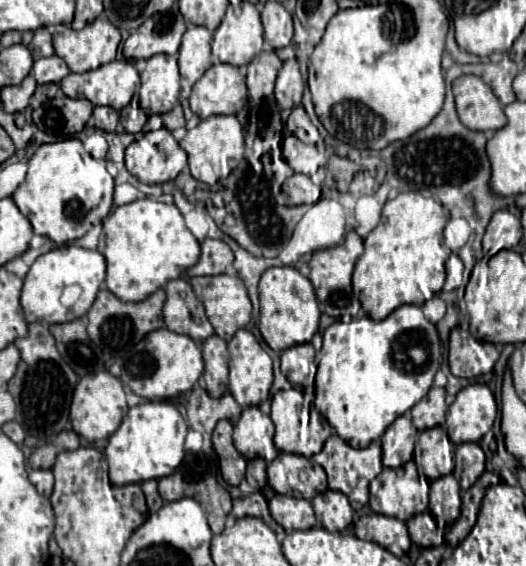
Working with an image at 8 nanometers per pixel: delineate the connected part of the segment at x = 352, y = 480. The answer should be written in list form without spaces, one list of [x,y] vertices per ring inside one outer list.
[[[332,435],[326,443],[322,453],[312,457],[318,465],[324,467],[328,475],[328,487],[332,491],[342,491],[348,499],[354,511],[360,511],[368,503],[368,485],[370,481],[382,471],[382,451],[380,443],[372,441],[366,449],[352,449],[346,441],[342,441],[338,435]]]

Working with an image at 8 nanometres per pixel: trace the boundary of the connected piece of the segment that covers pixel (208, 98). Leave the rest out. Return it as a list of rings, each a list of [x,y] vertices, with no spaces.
[[[214,63],[190,93],[190,109],[200,119],[212,115],[236,115],[248,103],[246,75],[226,63]]]

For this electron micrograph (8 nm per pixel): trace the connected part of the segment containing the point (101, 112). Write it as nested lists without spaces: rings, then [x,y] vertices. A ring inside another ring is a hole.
[[[94,107],[94,127],[100,131],[114,131],[118,127],[118,111],[112,107]]]

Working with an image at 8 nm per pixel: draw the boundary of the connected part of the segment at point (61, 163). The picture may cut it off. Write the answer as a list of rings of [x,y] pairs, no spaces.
[[[64,139],[58,143],[42,145],[32,155],[32,159],[28,161],[28,175],[24,183],[16,189],[12,199],[32,223],[36,235],[46,235],[60,245],[84,237],[94,225],[102,223],[102,219],[112,209],[112,195],[114,195],[114,179],[106,171],[106,159],[94,159],[90,153],[86,153],[80,139]]]

